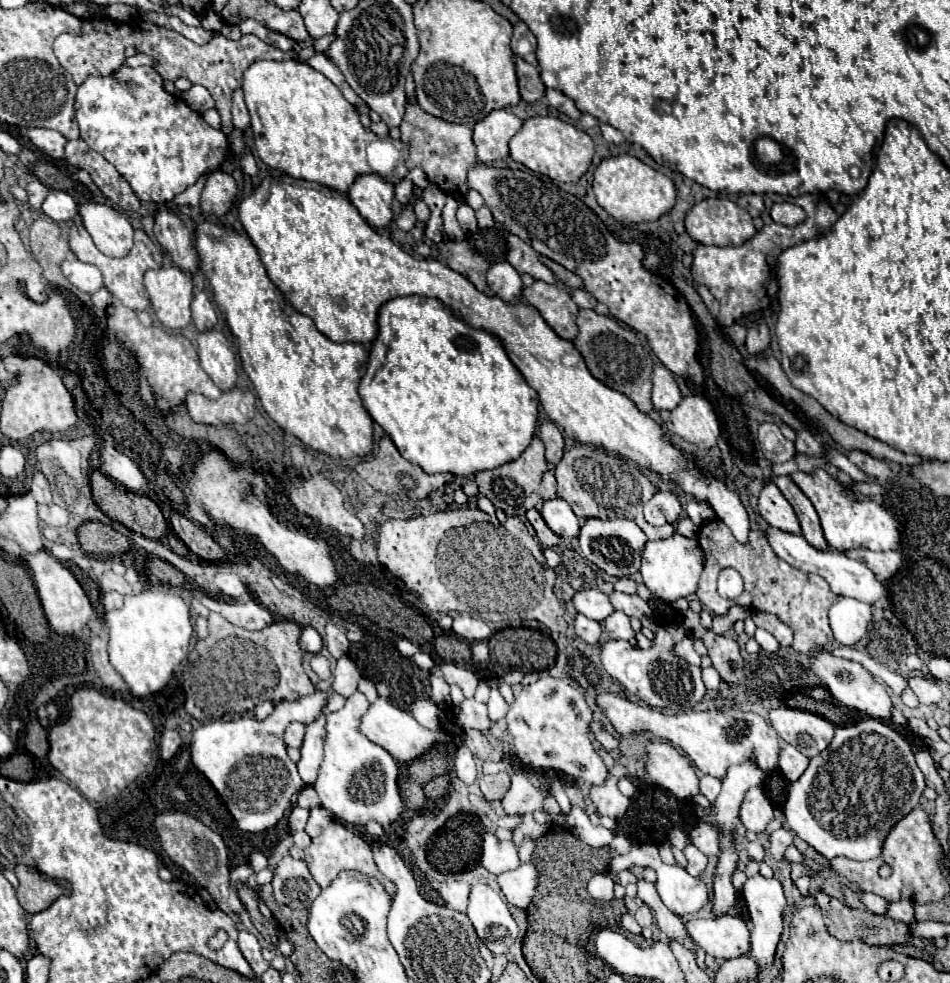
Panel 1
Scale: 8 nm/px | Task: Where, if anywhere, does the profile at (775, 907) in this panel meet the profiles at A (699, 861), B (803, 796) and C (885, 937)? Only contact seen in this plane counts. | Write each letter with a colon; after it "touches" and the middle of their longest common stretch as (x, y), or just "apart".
A: apart
B: apart
C: apart

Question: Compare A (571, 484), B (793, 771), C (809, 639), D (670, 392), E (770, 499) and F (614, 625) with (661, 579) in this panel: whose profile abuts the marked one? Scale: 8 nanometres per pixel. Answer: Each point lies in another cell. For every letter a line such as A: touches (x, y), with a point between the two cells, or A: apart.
A: touches (662, 538)
B: apart
C: touches (703, 567)
D: apart
E: apart
F: apart

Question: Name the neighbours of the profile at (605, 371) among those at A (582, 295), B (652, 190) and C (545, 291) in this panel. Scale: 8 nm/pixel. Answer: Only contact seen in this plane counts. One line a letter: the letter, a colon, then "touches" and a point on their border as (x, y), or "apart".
A: touches (586, 308)
B: apart
C: touches (576, 324)

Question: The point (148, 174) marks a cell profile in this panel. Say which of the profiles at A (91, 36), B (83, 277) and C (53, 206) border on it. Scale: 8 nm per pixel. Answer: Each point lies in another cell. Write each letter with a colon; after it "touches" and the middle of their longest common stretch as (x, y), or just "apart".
A: touches (101, 74)
B: apart
C: apart

